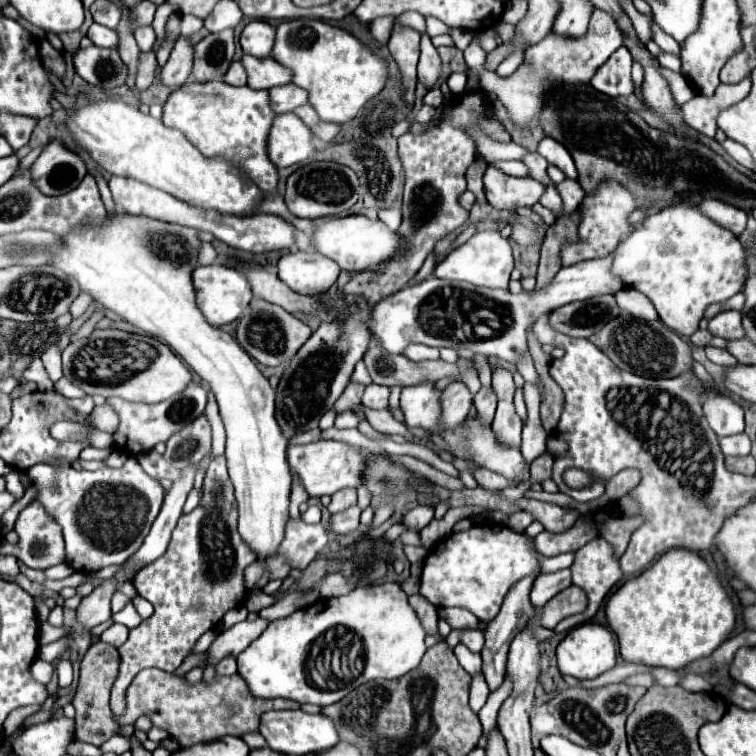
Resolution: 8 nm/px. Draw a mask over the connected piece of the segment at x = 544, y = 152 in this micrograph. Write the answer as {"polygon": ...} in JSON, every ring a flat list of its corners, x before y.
{"polygon":[[544,138,540,144,538,144,538,154,542,158,548,160,548,164,554,164,558,166,566,178,570,180,576,180,578,174,576,174,576,166,574,166,574,160,572,156,568,154,568,150,564,150,564,146,552,138]]}

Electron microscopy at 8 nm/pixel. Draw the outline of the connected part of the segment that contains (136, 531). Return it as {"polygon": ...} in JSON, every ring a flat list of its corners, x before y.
{"polygon":[[132,456,120,470,108,466,96,472,74,468,56,470,48,464,36,464,26,474,38,490,36,500,62,528,66,564,84,574,98,572,104,566,124,564,144,542,164,500,160,482,150,478]]}

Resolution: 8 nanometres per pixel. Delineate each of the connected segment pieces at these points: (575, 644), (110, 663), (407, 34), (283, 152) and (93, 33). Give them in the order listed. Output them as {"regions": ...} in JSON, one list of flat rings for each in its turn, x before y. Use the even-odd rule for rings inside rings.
{"regions":[[[594,622,576,626,568,632,568,636,558,644,556,648,556,658,558,658,558,668,562,674,570,674,578,680,582,678,596,678,602,672,614,668,616,664,616,642,614,642,614,634]],[[96,642,88,648,82,666,80,666,80,682,78,682,78,692,72,700,76,708,76,740,80,742,90,742,94,746,102,746,108,738,112,736,122,736,120,734,120,724,112,718,110,712,110,690,112,684,118,676,120,670,120,654,118,648,106,644,106,642]],[[396,24,392,28,392,36,388,40,388,48,394,56,394,60,400,66,400,72,404,76,404,100,408,106,414,104,414,88,416,88,416,64,418,64,418,52,420,52,420,34,410,28]],[[280,114,268,136,268,154,278,168,292,166,312,156,314,134,296,114]],[[92,24,88,30,88,38,100,48,116,48,118,46,118,32,110,30,100,24]]]}

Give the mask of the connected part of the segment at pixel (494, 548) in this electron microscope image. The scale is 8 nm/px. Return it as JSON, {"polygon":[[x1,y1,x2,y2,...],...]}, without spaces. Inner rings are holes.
{"polygon":[[476,524,468,530,454,532,428,553,420,578,420,594,436,608,460,606,484,622,492,622,496,618,504,602,504,594,516,578,524,578,524,574,538,570,536,554,528,546,526,538,504,524]]}

